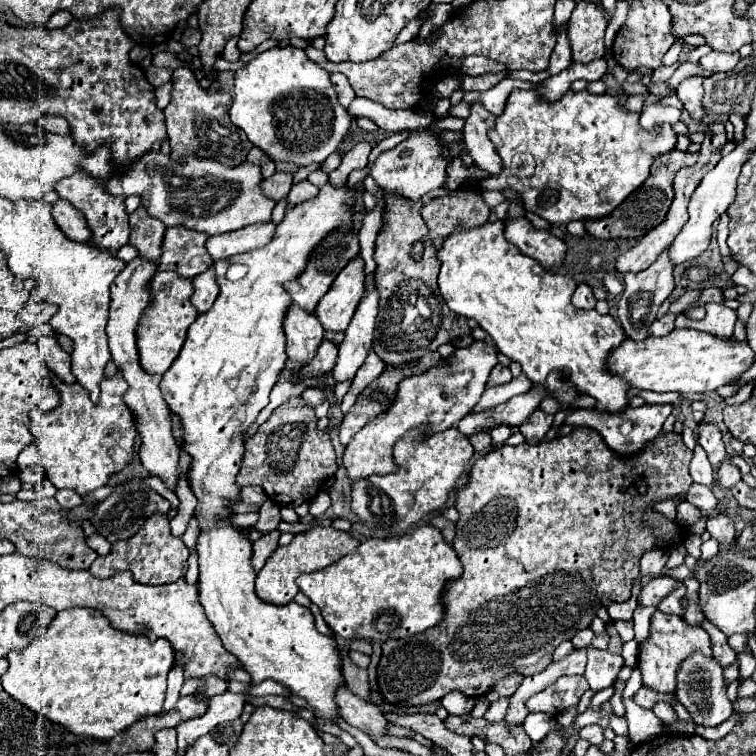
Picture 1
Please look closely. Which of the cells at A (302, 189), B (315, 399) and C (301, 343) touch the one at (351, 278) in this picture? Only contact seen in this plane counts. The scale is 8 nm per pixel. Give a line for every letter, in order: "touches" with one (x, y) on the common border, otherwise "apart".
A: apart
B: apart
C: touches (319, 322)

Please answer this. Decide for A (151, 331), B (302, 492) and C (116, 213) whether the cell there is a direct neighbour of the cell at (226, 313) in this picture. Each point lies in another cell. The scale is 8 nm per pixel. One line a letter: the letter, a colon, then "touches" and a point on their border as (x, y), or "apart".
A: touches (182, 345)
B: touches (240, 467)
C: apart

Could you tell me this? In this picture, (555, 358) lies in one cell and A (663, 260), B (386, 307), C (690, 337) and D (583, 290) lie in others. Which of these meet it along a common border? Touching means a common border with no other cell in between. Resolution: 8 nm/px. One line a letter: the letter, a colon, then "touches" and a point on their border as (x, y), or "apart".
A: touches (622, 329)
B: touches (440, 292)
C: touches (615, 373)
D: touches (575, 305)

